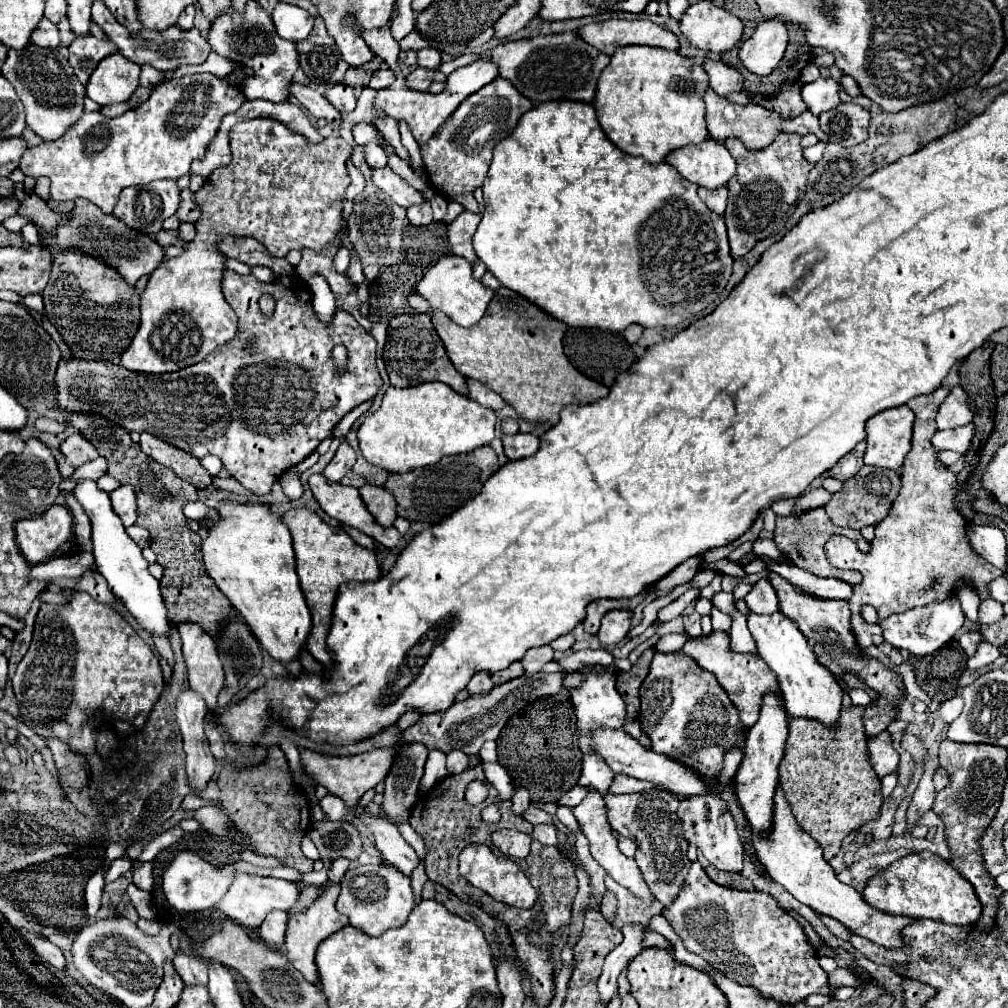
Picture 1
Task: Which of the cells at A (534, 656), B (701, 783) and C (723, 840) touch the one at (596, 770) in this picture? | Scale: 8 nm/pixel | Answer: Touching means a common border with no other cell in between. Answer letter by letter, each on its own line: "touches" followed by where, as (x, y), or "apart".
A: apart
B: touches (601, 758)
C: apart

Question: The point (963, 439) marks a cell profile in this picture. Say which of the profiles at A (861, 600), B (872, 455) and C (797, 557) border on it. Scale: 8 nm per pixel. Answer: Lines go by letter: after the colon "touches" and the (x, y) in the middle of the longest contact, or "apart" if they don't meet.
A: touches (932, 443)
B: apart
C: apart

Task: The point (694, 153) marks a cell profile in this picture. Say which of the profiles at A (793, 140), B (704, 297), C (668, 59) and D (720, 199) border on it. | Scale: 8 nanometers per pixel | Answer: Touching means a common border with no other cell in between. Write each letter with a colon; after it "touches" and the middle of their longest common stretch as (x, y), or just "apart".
A: touches (735, 161)
B: touches (681, 174)
C: touches (683, 146)
D: touches (711, 189)

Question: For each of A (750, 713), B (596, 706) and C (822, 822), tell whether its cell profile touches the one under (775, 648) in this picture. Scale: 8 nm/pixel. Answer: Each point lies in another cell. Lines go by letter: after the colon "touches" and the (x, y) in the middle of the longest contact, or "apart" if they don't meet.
A: touches (771, 669)
B: apart
C: touches (819, 720)

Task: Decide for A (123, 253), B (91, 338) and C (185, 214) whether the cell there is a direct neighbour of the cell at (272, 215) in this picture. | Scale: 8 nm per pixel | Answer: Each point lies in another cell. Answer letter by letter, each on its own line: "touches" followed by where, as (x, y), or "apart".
A: touches (157, 267)
B: touches (138, 325)
C: touches (199, 207)

